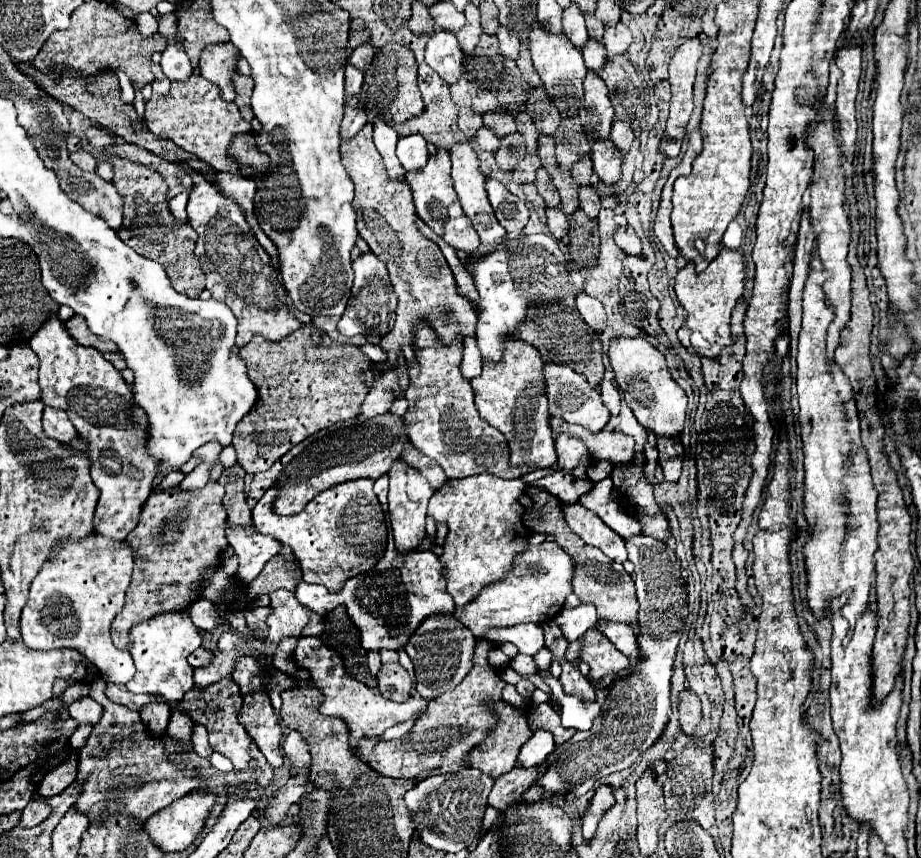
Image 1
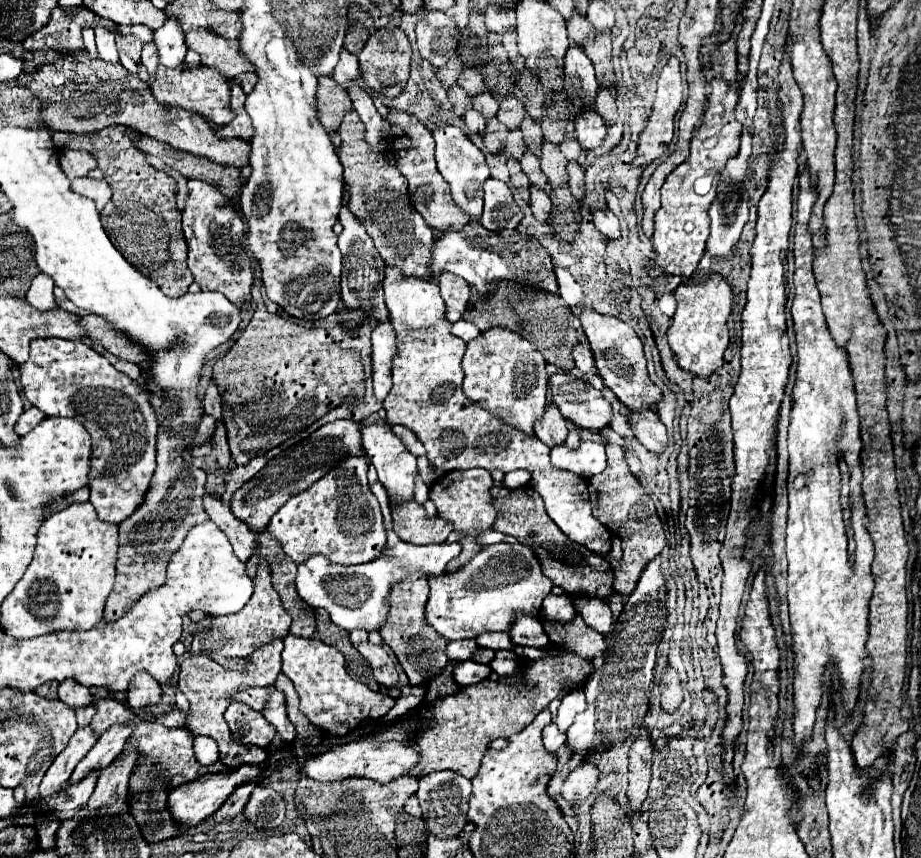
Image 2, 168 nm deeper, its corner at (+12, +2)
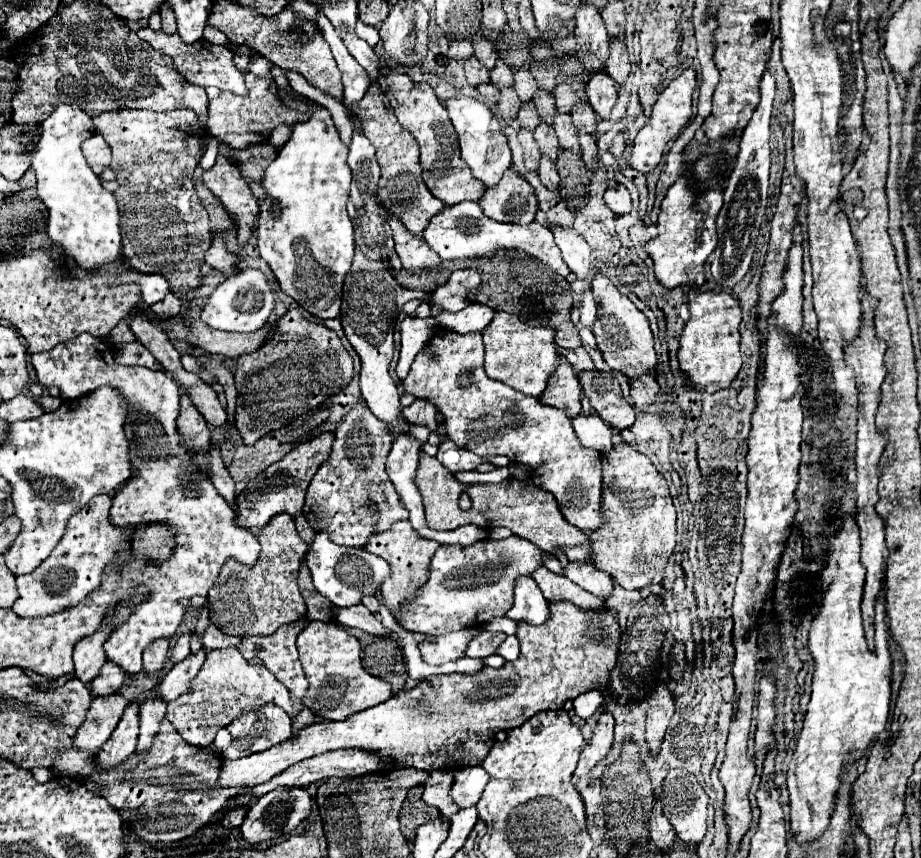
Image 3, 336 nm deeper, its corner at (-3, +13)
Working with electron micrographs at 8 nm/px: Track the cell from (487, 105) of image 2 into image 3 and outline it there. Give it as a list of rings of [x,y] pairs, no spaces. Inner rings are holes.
[[[500,60],[492,70],[490,70],[490,82],[496,86],[496,88],[508,88],[512,86],[512,70]]]

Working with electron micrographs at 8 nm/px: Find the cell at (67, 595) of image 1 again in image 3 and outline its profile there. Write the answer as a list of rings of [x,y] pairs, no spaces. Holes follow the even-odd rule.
[[[108,494],[92,498],[86,508],[82,508],[78,514],[72,516],[64,538],[60,540],[56,550],[48,556],[48,560],[44,560],[34,572],[16,578],[20,598],[16,600],[12,610],[18,616],[26,618],[50,616],[78,604],[82,598],[86,598],[100,586],[100,576],[112,560],[122,564],[128,558],[130,552],[128,546],[124,546],[128,544],[126,538],[128,534],[122,528],[116,528],[108,522],[110,506],[112,498]]]

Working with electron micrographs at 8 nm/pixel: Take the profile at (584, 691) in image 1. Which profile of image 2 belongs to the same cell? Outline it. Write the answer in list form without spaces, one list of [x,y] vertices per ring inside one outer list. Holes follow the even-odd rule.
[[[527,613],[515,615],[509,635],[515,645],[531,645],[541,651],[551,651],[551,643],[549,643],[549,637],[545,635],[543,623],[533,615],[527,615]]]

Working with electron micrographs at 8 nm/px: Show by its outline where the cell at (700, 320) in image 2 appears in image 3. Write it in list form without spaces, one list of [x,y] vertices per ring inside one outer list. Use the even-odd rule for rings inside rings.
[[[690,290],[688,308],[690,308],[690,320],[686,322],[686,328],[680,336],[680,350],[678,350],[680,370],[686,374],[688,386],[694,390],[704,390],[712,394],[722,388],[728,388],[742,366],[740,332],[738,332],[742,312],[738,300],[734,300],[728,292],[716,294],[716,292]]]

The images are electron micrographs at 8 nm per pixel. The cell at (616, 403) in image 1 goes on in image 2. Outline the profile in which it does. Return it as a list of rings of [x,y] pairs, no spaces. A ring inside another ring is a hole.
[[[579,337],[579,343],[573,349],[573,359],[575,359],[575,365],[581,369],[585,381],[589,377],[597,375],[597,369],[595,369],[595,363],[593,363],[593,353],[591,353],[589,341],[585,337]]]

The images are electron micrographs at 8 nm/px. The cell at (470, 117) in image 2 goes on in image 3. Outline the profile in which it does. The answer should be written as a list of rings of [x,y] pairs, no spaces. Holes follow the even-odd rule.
[[[492,82],[478,84],[478,94],[480,94],[480,100],[484,100],[488,106],[494,106],[498,102],[498,88]]]

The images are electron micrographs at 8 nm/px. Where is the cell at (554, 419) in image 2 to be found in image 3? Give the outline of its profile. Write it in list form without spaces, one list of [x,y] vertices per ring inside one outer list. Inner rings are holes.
[[[560,356],[560,366],[548,378],[548,384],[544,394],[540,396],[540,402],[564,410],[568,418],[576,418],[582,410],[580,396],[582,396],[582,388],[572,364],[564,356]]]

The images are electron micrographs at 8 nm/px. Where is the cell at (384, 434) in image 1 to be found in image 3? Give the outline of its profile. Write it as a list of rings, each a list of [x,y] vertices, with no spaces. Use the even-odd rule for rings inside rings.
[[[324,432],[308,442],[298,444],[282,460],[278,460],[266,472],[256,476],[242,490],[242,494],[236,498],[236,508],[234,508],[236,520],[240,520],[240,524],[244,524],[244,528],[252,530],[252,528],[262,528],[264,522],[268,522],[272,516],[276,516],[280,512],[288,512],[292,516],[298,516],[302,512],[302,506],[304,506],[306,488],[308,488],[312,476],[316,474],[316,470],[320,468],[320,464],[330,456],[332,442],[334,442],[334,434]]]

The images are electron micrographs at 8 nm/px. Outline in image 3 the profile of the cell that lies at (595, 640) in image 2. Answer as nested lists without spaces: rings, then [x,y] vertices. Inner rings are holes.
[[[546,566],[536,568],[536,572],[532,572],[532,578],[536,580],[538,588],[542,590],[542,594],[544,594],[544,598],[548,602],[568,600],[568,602],[574,602],[576,606],[580,606],[584,610],[590,610],[590,608],[592,610],[598,610],[598,608],[604,606],[604,600],[602,598],[592,596],[584,588],[572,584],[566,576],[550,572]]]

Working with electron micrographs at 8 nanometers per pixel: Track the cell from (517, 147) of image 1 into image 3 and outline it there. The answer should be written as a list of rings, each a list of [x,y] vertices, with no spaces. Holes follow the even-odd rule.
[[[502,88],[500,100],[498,100],[498,114],[506,124],[512,124],[520,110],[520,98],[516,96],[514,88]]]

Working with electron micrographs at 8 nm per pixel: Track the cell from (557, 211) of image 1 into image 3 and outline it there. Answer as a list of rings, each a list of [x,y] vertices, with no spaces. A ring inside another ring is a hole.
[[[542,156],[540,158],[540,166],[538,166],[538,176],[542,180],[542,184],[548,188],[548,190],[556,190],[558,188],[558,172],[556,172],[556,164],[548,158],[548,156]]]

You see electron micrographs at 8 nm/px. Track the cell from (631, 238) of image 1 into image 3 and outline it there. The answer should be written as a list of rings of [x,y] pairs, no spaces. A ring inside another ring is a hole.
[[[614,184],[610,186],[606,192],[604,192],[604,200],[608,204],[608,208],[622,216],[622,214],[628,214],[630,208],[632,208],[632,200],[630,200],[630,192],[626,190],[624,184]]]

